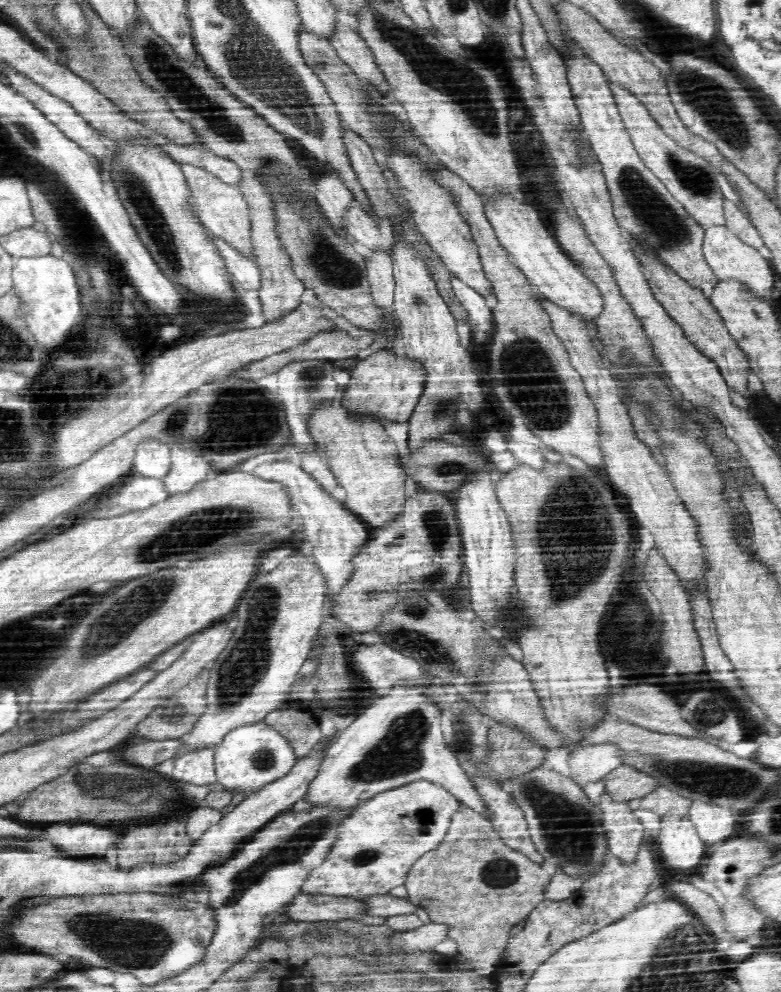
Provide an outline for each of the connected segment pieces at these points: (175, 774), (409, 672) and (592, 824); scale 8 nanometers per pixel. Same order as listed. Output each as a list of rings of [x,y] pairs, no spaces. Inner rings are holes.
[[[204,747],[199,751],[180,754],[178,758],[165,760],[153,768],[154,772],[182,783],[217,785],[215,747]]]
[[[361,644],[356,646],[356,668],[360,668],[360,676],[368,680],[368,688],[376,692],[376,696],[388,694],[394,684],[412,682],[431,678],[426,672],[420,672],[420,666],[414,658],[406,658],[388,646],[378,644]]]
[[[545,764],[508,780],[505,789],[516,798],[519,807],[524,808],[531,838],[544,856],[544,867],[552,872],[562,870],[567,876],[583,881],[601,869],[601,856],[608,852],[601,809],[590,802],[580,785]],[[526,780],[544,792],[526,792]]]

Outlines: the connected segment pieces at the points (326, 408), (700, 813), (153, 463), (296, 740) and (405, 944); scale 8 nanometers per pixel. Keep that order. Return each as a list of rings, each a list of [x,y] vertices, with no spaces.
[[[322,404],[310,416],[308,427],[316,444],[326,449],[329,470],[346,491],[344,506],[372,528],[392,524],[392,520],[402,514],[407,489],[405,473],[397,464],[398,447],[386,436],[383,424],[372,416],[348,416],[344,408]]]
[[[692,801],[686,815],[696,825],[698,836],[708,844],[728,839],[734,830],[730,811],[715,804]]]
[[[142,439],[136,447],[134,470],[140,476],[162,479],[172,468],[171,449],[158,439]]]
[[[288,705],[287,708],[284,709],[276,709],[269,712],[264,717],[264,721],[287,737],[292,748],[295,749],[296,758],[299,760],[310,754],[310,752],[313,752],[314,746],[325,738],[320,727],[318,727],[318,718],[312,716],[312,713],[308,713],[308,711],[294,709],[292,705]]]
[[[431,921],[414,930],[399,932],[397,939],[402,943],[402,949],[407,953],[434,951],[440,942],[444,942],[448,935],[448,925]]]

